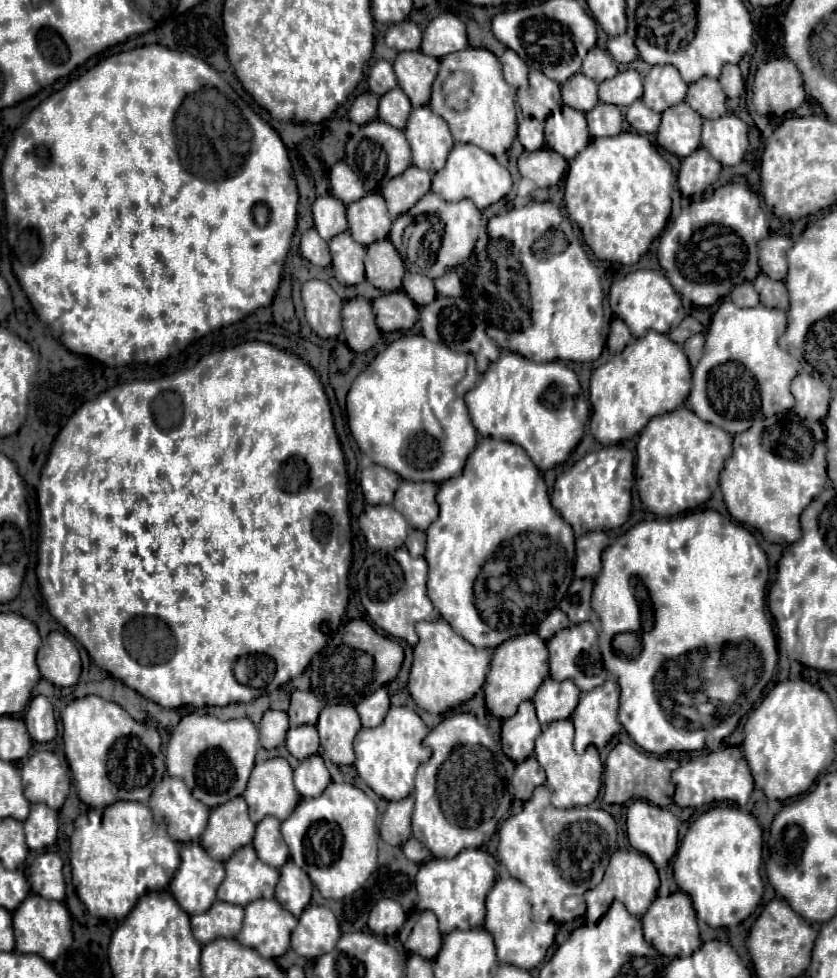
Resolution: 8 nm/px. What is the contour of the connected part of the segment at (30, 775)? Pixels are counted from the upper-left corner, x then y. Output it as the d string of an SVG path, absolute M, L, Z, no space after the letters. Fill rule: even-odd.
M38 751L22 767L22 785L30 803L46 803L52 809L60 809L70 789L70 777L56 753Z

